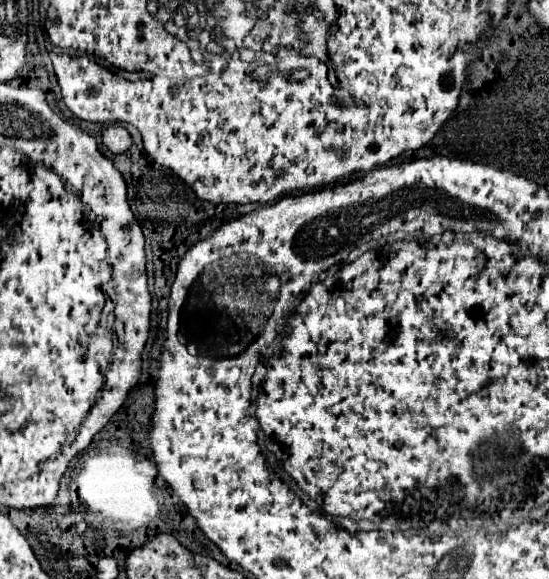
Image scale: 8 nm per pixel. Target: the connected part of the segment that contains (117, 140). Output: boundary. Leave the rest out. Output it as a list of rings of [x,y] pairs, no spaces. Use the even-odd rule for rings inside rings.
[[[111,124],[103,130],[103,144],[113,152],[113,154],[123,154],[131,148],[133,138],[131,134],[121,126],[121,124]]]

